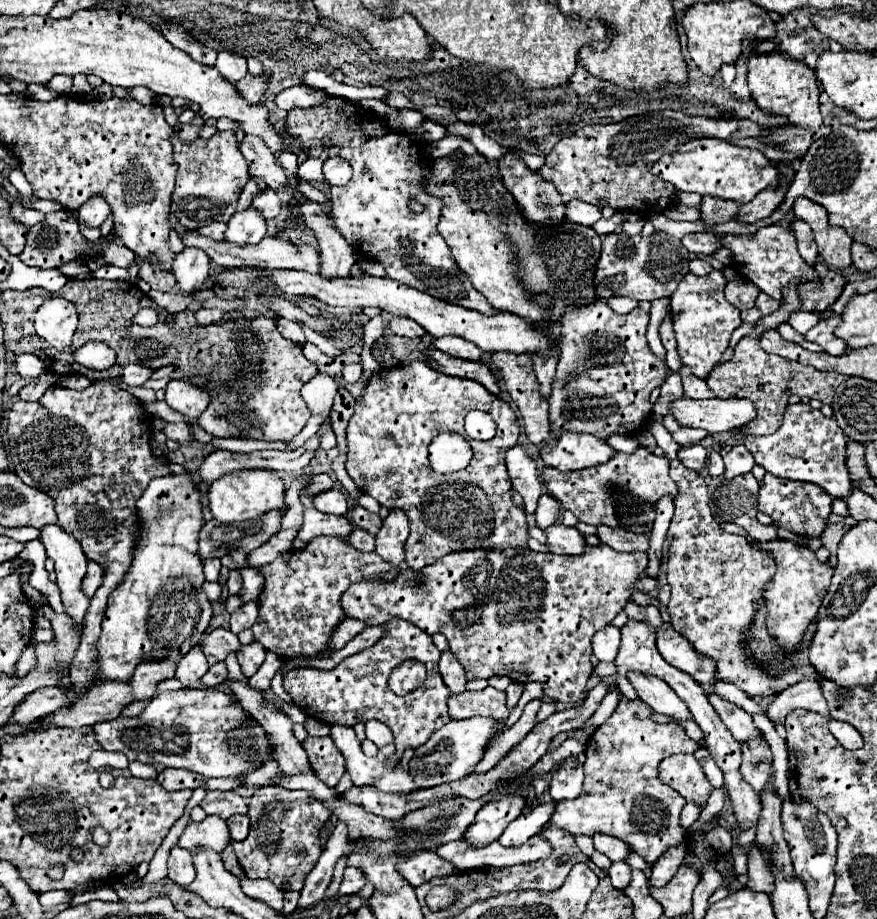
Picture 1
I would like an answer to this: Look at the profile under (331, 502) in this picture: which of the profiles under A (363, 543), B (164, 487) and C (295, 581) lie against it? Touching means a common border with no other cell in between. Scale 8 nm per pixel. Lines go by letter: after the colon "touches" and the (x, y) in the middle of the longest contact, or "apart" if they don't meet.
A: apart
B: apart
C: apart

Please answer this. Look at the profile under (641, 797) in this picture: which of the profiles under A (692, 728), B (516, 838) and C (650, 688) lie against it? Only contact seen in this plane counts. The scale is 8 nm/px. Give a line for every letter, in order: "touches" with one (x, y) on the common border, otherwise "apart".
A: touches (689, 736)
B: touches (552, 814)
C: touches (646, 704)

